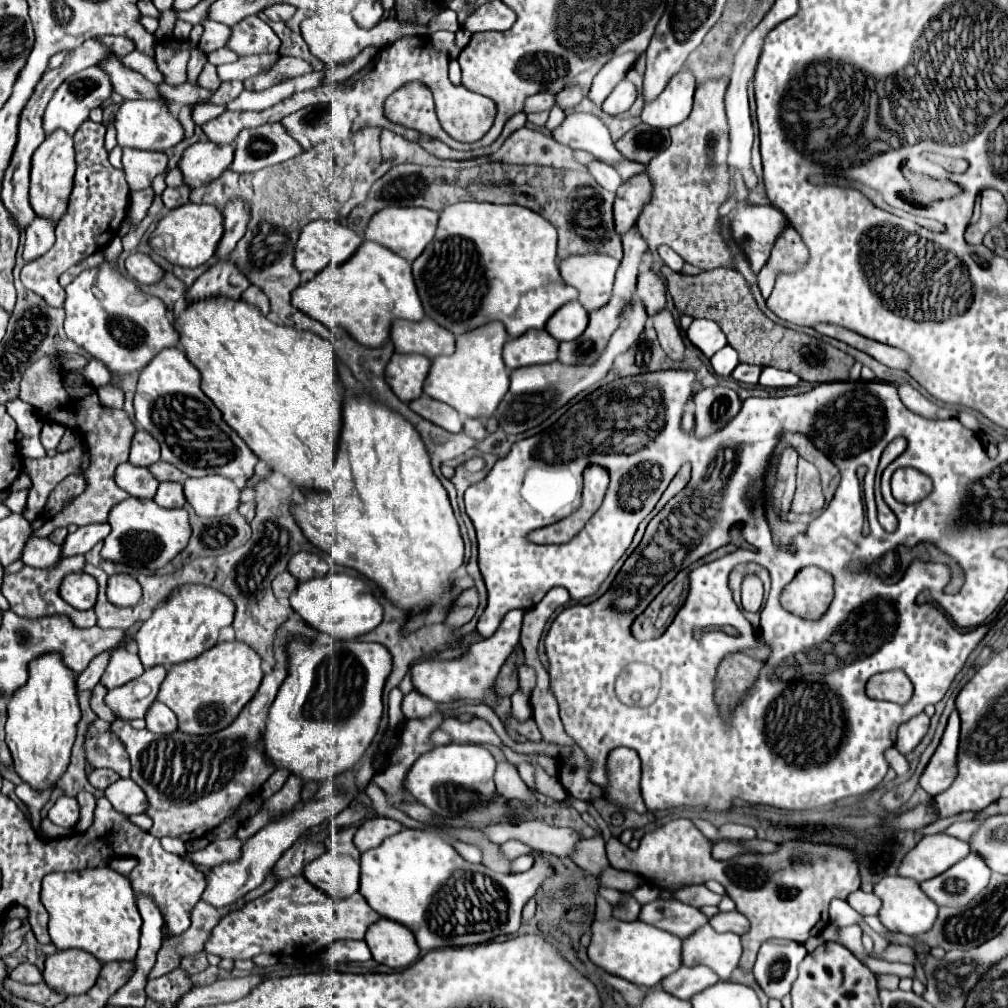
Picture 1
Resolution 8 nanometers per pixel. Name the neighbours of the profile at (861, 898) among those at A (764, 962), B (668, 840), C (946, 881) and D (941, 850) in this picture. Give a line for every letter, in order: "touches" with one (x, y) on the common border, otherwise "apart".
A: apart
B: touches (851, 892)
C: apart
D: apart

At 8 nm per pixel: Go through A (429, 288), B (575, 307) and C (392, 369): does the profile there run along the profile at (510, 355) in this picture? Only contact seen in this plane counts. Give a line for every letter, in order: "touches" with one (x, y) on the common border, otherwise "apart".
A: touches (525, 332)
B: touches (552, 335)
C: apart

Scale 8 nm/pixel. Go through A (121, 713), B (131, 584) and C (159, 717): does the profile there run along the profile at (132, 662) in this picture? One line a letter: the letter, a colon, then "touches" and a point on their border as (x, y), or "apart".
A: touches (127, 682)
B: apart
C: apart

